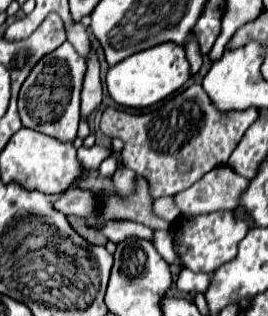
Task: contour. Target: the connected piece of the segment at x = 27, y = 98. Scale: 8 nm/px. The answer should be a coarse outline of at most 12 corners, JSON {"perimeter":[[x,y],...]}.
{"perimeter":[[70,42],[20,88],[24,128],[72,142],[86,60]]}

